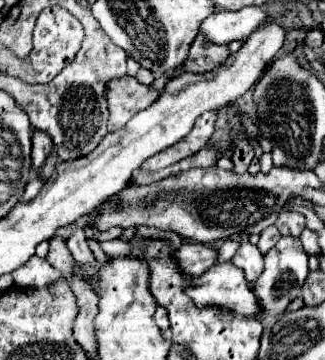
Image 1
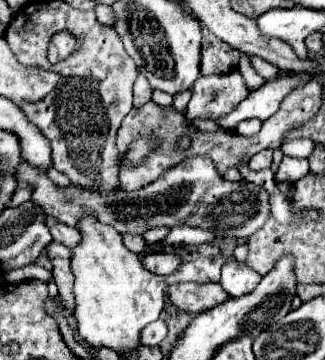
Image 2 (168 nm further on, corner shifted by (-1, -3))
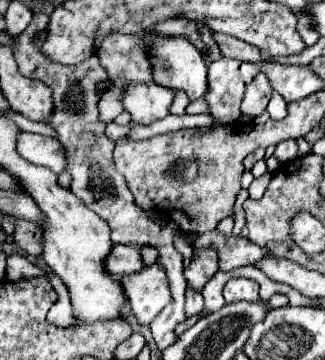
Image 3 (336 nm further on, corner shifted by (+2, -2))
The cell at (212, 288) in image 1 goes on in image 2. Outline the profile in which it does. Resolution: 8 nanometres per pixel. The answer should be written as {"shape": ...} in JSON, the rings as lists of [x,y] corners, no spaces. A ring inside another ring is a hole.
{"shape":[[[220,282],[172,284],[168,288],[168,296],[174,306],[178,306],[180,310],[190,312],[190,314],[200,314],[200,312],[212,310],[214,306],[218,306],[220,302],[226,302],[230,298],[226,294],[226,290],[220,286]]]}

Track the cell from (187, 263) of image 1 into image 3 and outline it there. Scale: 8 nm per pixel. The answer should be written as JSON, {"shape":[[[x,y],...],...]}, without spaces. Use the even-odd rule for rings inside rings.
{"shape":[[[113,245],[111,253],[105,259],[105,271],[111,277],[119,279],[125,273],[137,273],[137,269],[143,269],[139,251],[131,245]]]}

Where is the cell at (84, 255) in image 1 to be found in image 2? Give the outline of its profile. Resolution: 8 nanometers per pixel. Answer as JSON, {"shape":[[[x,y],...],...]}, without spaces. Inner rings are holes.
{"shape":[[[48,216],[48,228],[50,228],[54,240],[60,242],[60,244],[64,244],[64,246],[68,246],[70,250],[74,246],[78,246],[80,240],[82,240],[82,236],[80,236],[80,232],[76,232],[76,228],[70,228],[70,226],[62,224],[60,220],[56,220],[52,216]]]}

